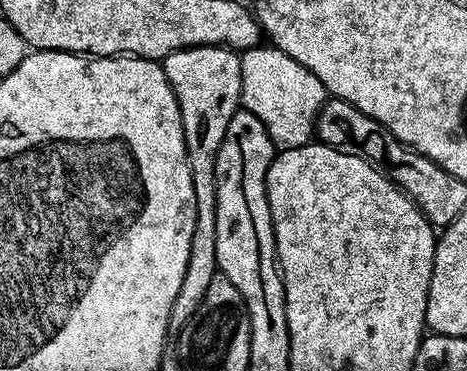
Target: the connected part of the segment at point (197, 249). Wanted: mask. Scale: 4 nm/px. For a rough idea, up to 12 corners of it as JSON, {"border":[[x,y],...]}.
{"border":[[197,44],[162,67],[182,114],[196,199],[179,330],[216,267],[216,155],[241,107],[239,55]]}

